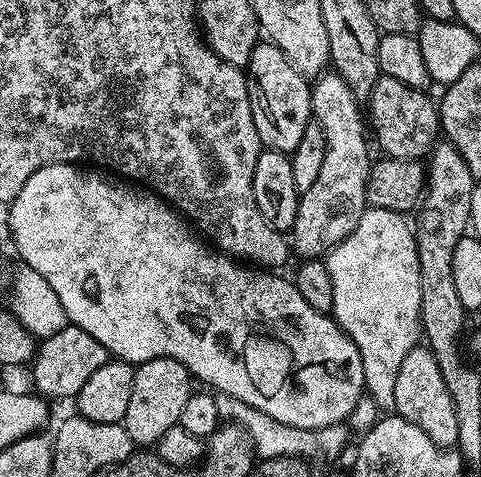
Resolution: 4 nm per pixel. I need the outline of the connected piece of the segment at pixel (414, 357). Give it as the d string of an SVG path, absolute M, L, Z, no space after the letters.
M417 347L408 351L400 371L397 372L395 385L395 409L397 416L408 419L408 423L416 423L432 443L441 449L452 449L458 444L460 430L456 427L456 407L452 407L452 395L448 395L448 387L444 387L444 378L440 375L440 367L436 367L436 359L428 347Z

